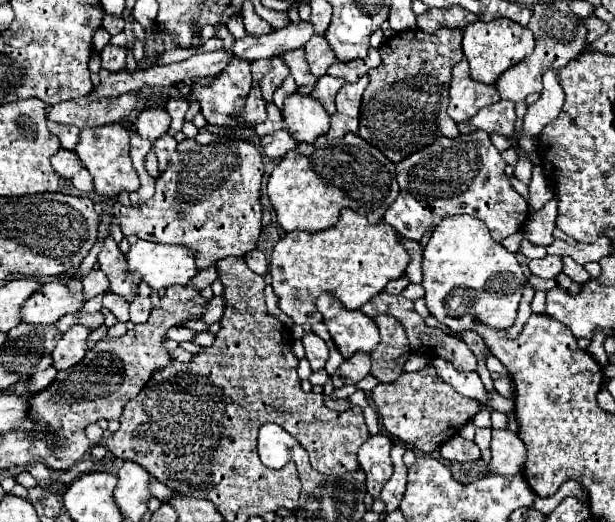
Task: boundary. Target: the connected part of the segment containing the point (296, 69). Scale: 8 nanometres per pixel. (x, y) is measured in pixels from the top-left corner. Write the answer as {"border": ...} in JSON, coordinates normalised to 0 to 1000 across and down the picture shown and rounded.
{"border":[[[480,92],[470,96],[467,103],[460,103],[460,119],[467,123],[476,153],[483,165],[499,165],[515,157],[515,149],[506,142],[502,126],[499,126],[499,111],[496,111],[496,92]]]}

